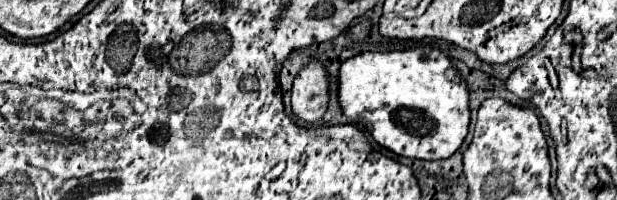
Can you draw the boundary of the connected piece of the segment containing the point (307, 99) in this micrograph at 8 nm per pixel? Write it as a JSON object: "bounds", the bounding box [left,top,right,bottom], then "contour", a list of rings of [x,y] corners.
{"bounds":[293,62,329,122],"contour":[[[319,62],[307,64],[293,82],[293,114],[307,122],[319,122],[323,120],[323,114],[327,110],[329,102],[329,90],[327,90],[327,72]]]}

